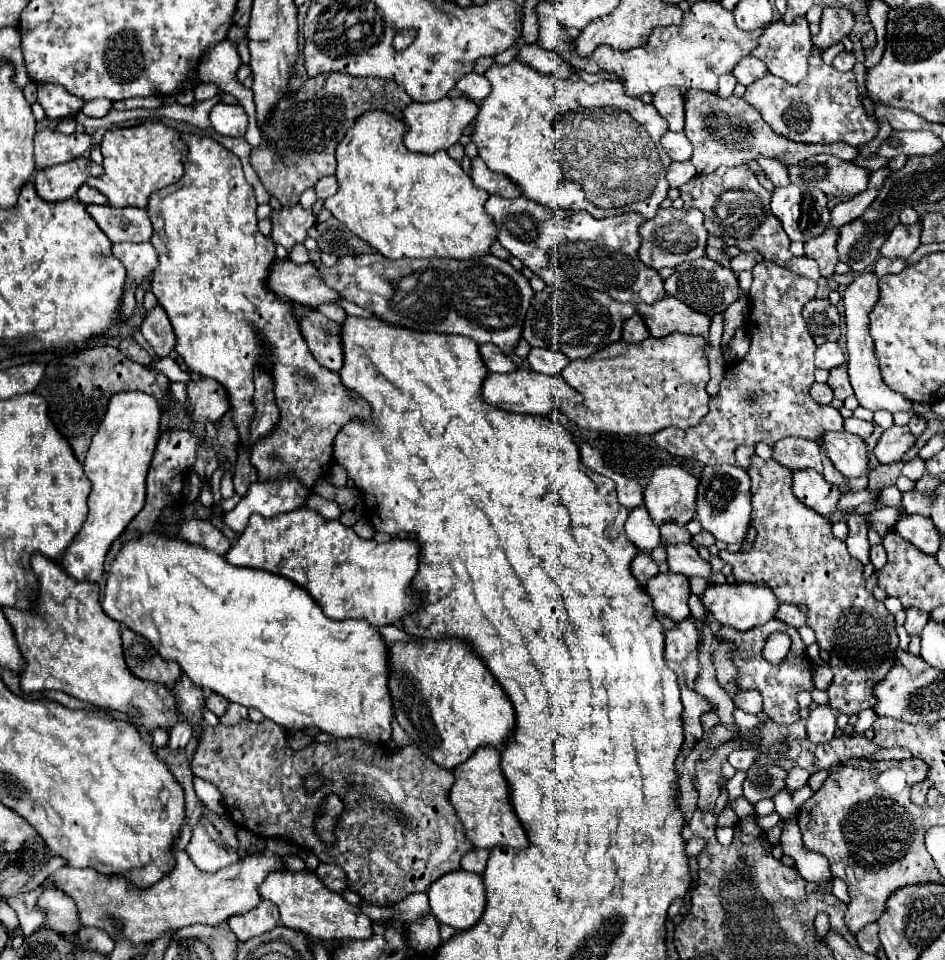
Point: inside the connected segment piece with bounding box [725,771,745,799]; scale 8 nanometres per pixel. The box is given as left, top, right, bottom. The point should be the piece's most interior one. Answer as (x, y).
(733, 785)

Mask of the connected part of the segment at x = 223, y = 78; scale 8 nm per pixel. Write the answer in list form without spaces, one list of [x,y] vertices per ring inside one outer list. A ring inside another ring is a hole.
[[[221,41],[213,45],[199,65],[199,81],[201,83],[215,83],[221,93],[229,93],[239,99],[241,107],[249,115],[249,129],[245,139],[251,147],[261,145],[261,131],[255,123],[255,105],[253,105],[253,91],[245,89],[243,83],[237,81],[237,69],[241,67],[241,59],[237,53],[237,45],[231,41]]]

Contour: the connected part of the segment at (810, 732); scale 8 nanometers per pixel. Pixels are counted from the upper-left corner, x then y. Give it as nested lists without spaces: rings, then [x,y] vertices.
[[[815,707],[807,719],[807,737],[813,743],[825,743],[835,737],[835,715],[831,707]]]

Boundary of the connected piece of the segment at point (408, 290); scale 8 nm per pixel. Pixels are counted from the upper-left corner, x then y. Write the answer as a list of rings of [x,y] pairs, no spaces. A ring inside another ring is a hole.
[[[311,253],[321,279],[335,293],[369,309],[373,315],[417,331],[457,333],[475,339],[479,345],[493,343],[511,355],[521,339],[523,319],[533,297],[525,279],[509,261],[491,253],[477,259],[401,259],[391,261],[381,253],[341,257],[333,267],[321,267],[319,255]],[[365,267],[369,275],[365,275]],[[411,273],[411,275],[405,275]],[[369,277],[369,281],[367,281]]]

